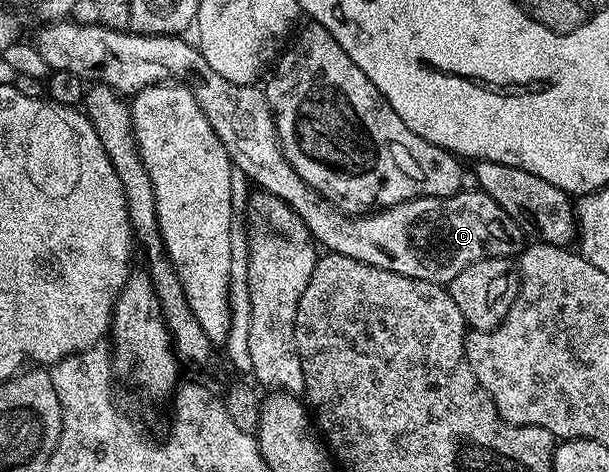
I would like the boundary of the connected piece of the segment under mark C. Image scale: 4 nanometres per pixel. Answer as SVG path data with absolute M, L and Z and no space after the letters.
M46 21L41 24L38 36L32 39L34 48L44 57L47 68L51 72L63 71L76 73L84 81L94 85L111 87L123 97L133 97L139 91L154 83L169 83L171 81L182 84L196 97L204 117L208 117L208 125L220 137L224 149L228 153L231 164L238 167L251 179L255 188L261 189L280 197L302 219L302 223L310 230L310 237L319 248L327 252L352 257L361 263L367 263L380 269L388 269L388 273L400 273L404 277L412 277L420 281L432 281L448 285L456 277L456 273L464 273L468 265L476 261L484 261L492 257L509 259L517 256L523 250L522 231L519 220L514 219L488 193L477 189L463 189L449 199L440 197L420 197L397 203L391 207L384 207L364 215L348 215L335 207L328 199L324 199L316 189L312 189L292 169L292 165L284 157L282 146L278 140L278 130L272 109L266 100L265 90L258 85L236 85L220 77L208 61L204 61L201 51L193 42L190 43L182 35L139 35L137 31L117 31L111 27L88 25L73 21Z

